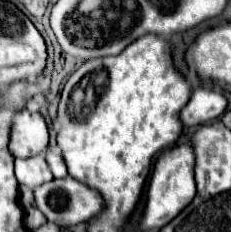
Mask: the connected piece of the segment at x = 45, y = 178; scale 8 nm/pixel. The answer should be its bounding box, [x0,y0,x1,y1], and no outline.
[16,155,54,189]

